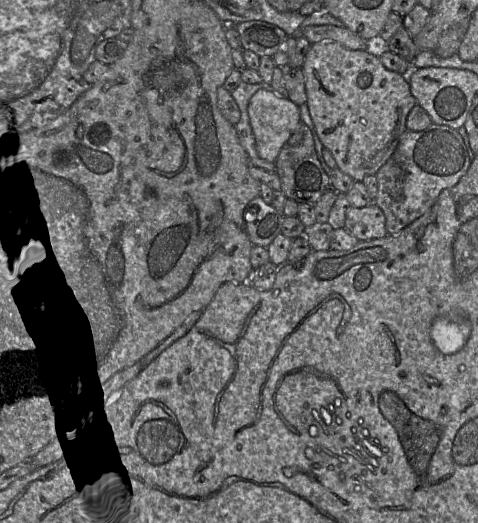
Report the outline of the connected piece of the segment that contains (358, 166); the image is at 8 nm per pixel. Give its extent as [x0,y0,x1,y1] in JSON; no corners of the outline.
[301,40,417,182]

